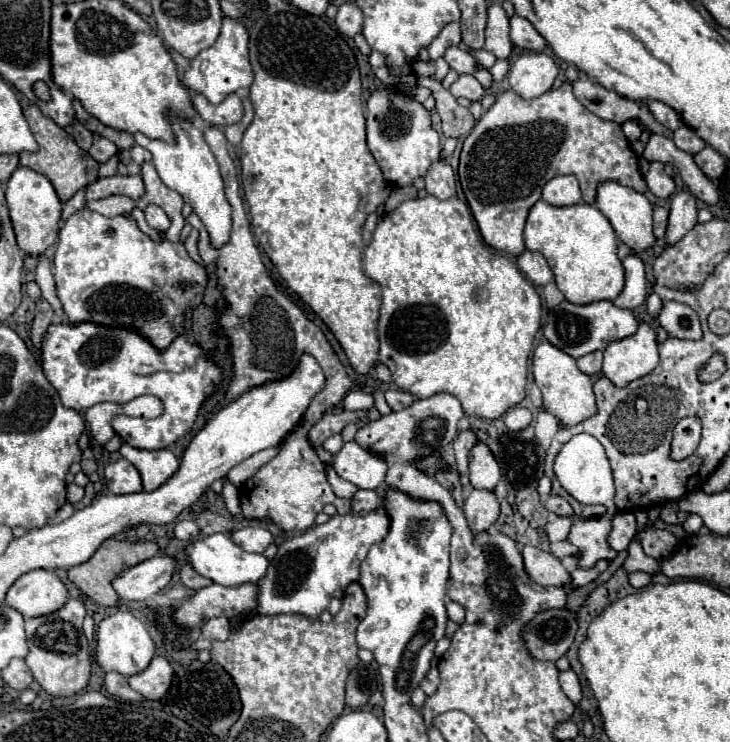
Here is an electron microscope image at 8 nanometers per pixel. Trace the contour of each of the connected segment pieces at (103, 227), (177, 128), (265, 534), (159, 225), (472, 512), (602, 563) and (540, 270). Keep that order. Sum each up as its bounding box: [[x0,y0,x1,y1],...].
[[54,208,206,350],[136,120,232,248],[230,526,274,552],[144,204,170,232],[462,490,500,534],[566,560,608,588],[518,250,554,286]]

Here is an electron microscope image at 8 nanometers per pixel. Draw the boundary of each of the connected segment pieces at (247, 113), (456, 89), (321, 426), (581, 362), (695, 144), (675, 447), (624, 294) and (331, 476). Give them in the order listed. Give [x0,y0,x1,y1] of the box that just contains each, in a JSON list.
[[226,98,254,146],[450,74,486,100],[308,410,366,446],[576,352,602,376],[672,126,706,154],[670,418,701,460],[612,254,646,310],[326,464,358,498]]

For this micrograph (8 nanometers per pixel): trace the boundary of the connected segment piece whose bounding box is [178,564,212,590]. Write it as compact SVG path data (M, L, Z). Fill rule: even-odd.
M184 564L182 568L180 568L180 580L182 580L182 584L184 586L188 586L188 588L192 588L192 590L200 590L200 588L204 588L204 586L210 586L212 582L208 580L208 578L204 578L204 576L200 576L198 572L194 572L192 568L190 568L190 564Z

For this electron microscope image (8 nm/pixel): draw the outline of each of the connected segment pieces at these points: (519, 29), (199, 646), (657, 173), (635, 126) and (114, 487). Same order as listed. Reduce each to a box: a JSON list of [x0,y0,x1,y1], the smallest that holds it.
[[510,16,546,52],[190,618,230,650],[644,162,674,198],[622,120,642,143],[104,458,142,494]]

